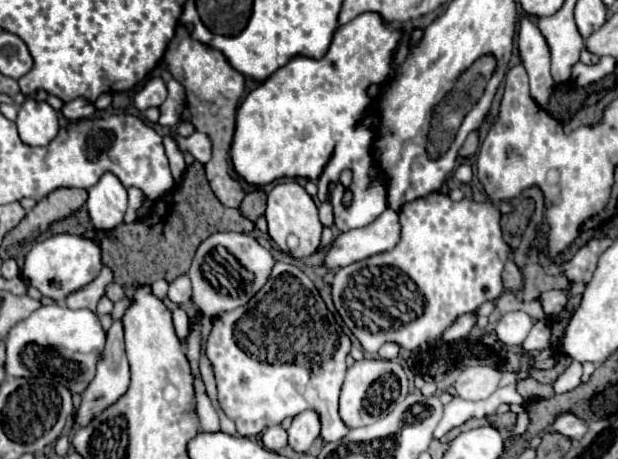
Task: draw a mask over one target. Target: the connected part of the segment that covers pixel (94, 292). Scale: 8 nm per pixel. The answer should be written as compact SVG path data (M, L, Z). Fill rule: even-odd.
M98 275L90 285L86 285L84 289L80 289L76 293L72 293L66 299L66 305L70 309L82 309L82 307L86 307L86 309L92 309L94 311L98 299L104 295L108 283L112 283L112 279L102 279L102 275Z

